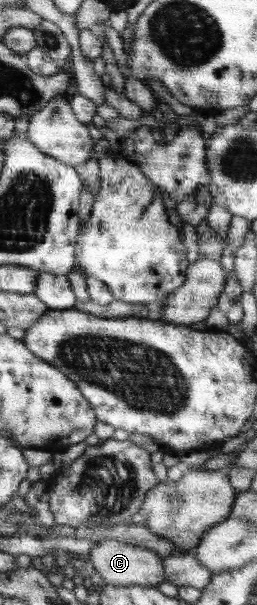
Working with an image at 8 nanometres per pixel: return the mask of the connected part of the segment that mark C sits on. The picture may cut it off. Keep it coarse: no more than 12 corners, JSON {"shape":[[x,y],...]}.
{"shape":[[99,541],[90,560],[107,585],[157,587],[163,557],[151,549]]}

